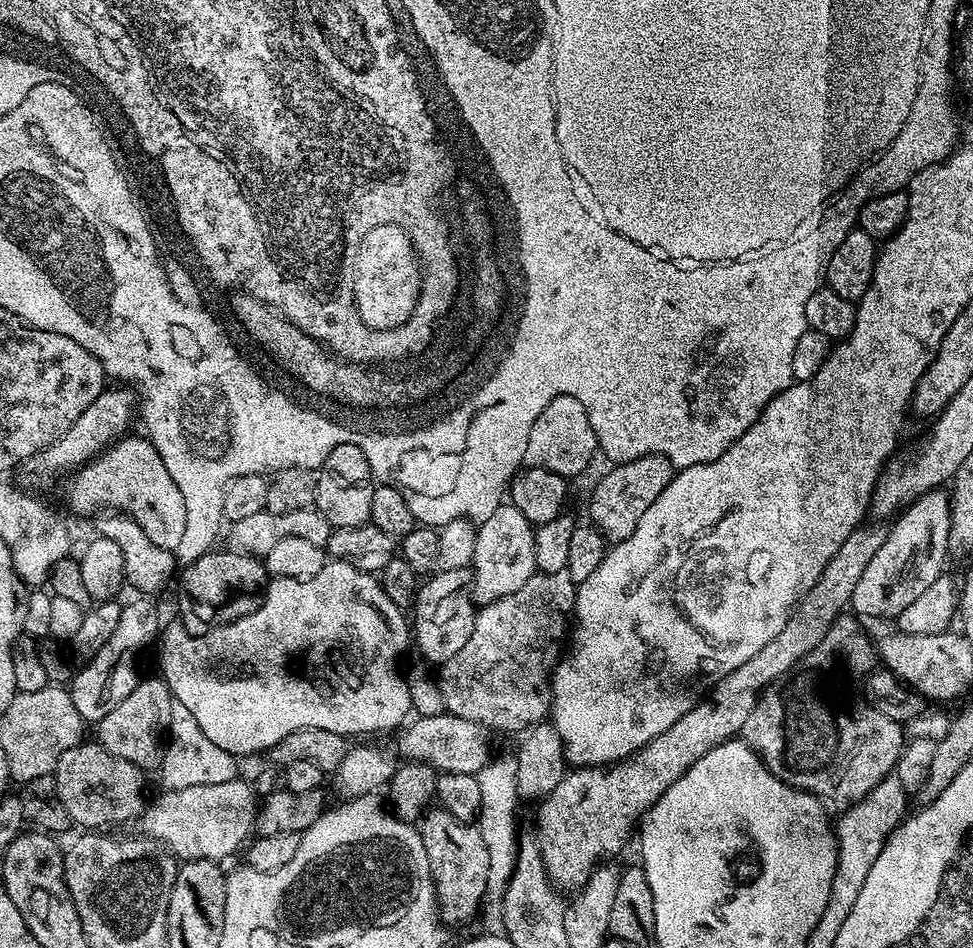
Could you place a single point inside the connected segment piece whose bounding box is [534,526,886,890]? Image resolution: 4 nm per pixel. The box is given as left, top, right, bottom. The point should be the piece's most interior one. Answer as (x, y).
(590, 814)

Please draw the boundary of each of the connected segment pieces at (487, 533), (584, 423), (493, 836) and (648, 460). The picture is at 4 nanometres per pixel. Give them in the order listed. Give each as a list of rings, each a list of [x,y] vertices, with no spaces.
[[[502,502],[490,517],[479,523],[470,563],[471,597],[475,605],[483,606],[512,594],[535,575],[534,526],[510,502]]]
[[[563,395],[554,398],[549,411],[543,412],[535,419],[523,459],[528,462],[540,462],[538,469],[550,470],[562,477],[572,478],[572,475],[587,466],[587,461],[597,450],[596,435],[590,426],[585,408],[577,399]]]
[[[508,756],[495,762],[486,764],[481,771],[476,774],[479,782],[479,790],[482,795],[480,802],[480,814],[476,822],[476,827],[482,834],[482,840],[486,845],[489,855],[490,869],[487,875],[487,895],[496,900],[501,899],[513,876],[516,865],[516,854],[519,848],[518,835],[516,836],[516,822],[514,820],[514,810],[518,805],[516,795],[517,764],[515,757]]]
[[[643,456],[634,458],[625,464],[616,464],[600,480],[600,485],[592,492],[588,500],[588,516],[591,527],[600,531],[609,545],[622,542],[634,534],[642,514],[654,506],[654,498],[666,490],[671,482],[674,469],[664,456]]]

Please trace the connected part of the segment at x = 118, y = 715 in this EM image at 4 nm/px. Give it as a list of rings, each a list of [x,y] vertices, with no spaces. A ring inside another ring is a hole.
[[[141,679],[134,686],[134,690],[130,690],[130,694],[126,694],[126,698],[122,698],[122,702],[118,702],[118,706],[114,706],[114,710],[110,710],[110,714],[106,714],[106,718],[98,722],[99,744],[107,752],[114,754],[114,758],[126,758],[126,762],[141,770],[159,769],[160,762],[164,759],[170,706],[173,703],[174,699],[163,679]]]

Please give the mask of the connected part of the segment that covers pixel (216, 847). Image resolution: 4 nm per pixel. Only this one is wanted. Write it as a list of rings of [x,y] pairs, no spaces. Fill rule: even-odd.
[[[237,778],[230,782],[218,782],[214,786],[173,788],[161,793],[153,804],[151,801],[141,811],[138,817],[139,831],[149,840],[163,844],[181,861],[223,861],[223,856],[239,850],[240,843],[242,848],[249,839],[248,831],[251,828],[253,831],[254,793],[247,779]]]

